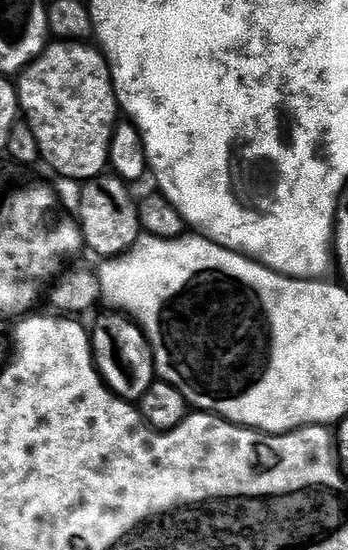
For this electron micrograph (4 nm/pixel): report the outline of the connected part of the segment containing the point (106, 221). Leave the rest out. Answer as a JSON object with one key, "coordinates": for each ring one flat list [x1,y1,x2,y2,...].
{"coordinates":[[103,174,94,180,85,181,81,188,82,197,78,200,76,219,82,229,82,239,85,247,87,249,91,248,98,255,98,258,109,258,118,256,121,252,126,252,138,241,138,237,143,231,141,220,138,217,139,201,136,196,130,193,131,185,117,174]]}

